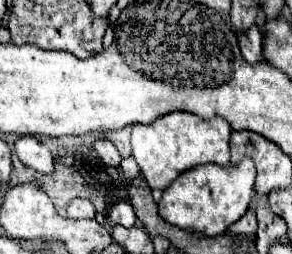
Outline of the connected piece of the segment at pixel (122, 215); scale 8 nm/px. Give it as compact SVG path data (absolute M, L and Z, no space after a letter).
M119 202L117 206L113 206L111 212L109 212L109 220L111 220L113 224L121 224L121 226L125 226L125 228L137 226L137 216L135 216L135 212L133 212L133 206L127 204L127 202Z

